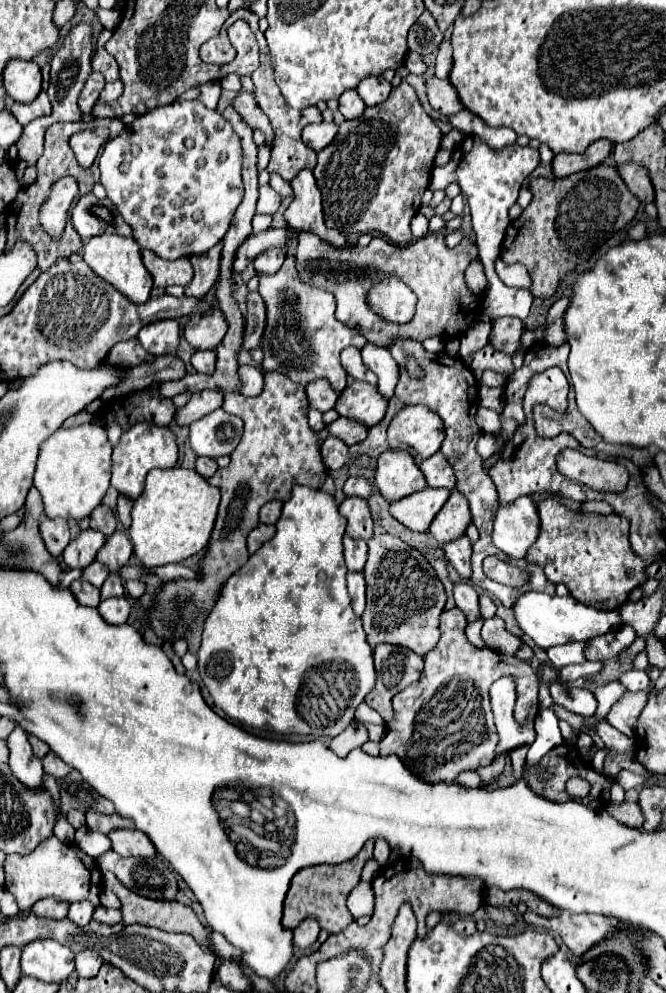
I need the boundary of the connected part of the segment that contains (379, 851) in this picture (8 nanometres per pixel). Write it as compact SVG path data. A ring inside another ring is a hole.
M380 838L380 840L376 840L374 858L378 860L378 864L380 864L380 866L384 866L384 864L388 862L388 856L390 856L390 846L388 846L388 842L382 842L382 838Z

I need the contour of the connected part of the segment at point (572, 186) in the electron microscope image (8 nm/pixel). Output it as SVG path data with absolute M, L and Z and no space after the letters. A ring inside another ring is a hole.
M604 164L572 174L568 178L552 178L552 180L532 178L528 184L528 190L532 192L532 202L518 220L510 222L504 242L502 242L500 256L506 264L520 262L526 266L532 278L530 292L534 298L542 298L542 300L550 298L556 292L558 282L564 278L566 272L574 270L578 264L584 264L612 234L622 230L636 216L638 206L640 206L638 198L626 188L616 168L604 166Z

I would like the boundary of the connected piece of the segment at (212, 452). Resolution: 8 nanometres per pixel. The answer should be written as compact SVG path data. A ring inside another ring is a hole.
M222 408L190 424L190 444L198 456L220 458L232 454L242 438L242 420Z

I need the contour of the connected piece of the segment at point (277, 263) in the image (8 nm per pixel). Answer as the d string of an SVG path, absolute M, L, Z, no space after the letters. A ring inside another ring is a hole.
M282 248L264 250L254 260L254 268L256 268L256 272L262 272L262 274L276 274L284 262L284 256L286 256L286 250L282 250Z

